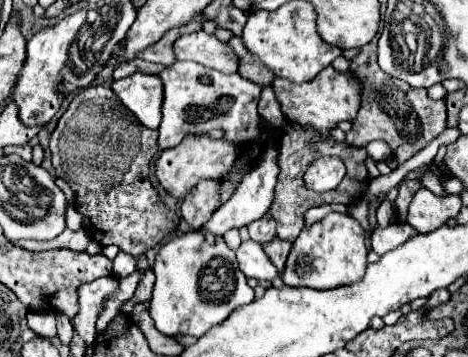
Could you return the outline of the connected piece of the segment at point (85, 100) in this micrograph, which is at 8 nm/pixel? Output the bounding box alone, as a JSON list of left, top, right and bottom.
[49,85,177,257]

